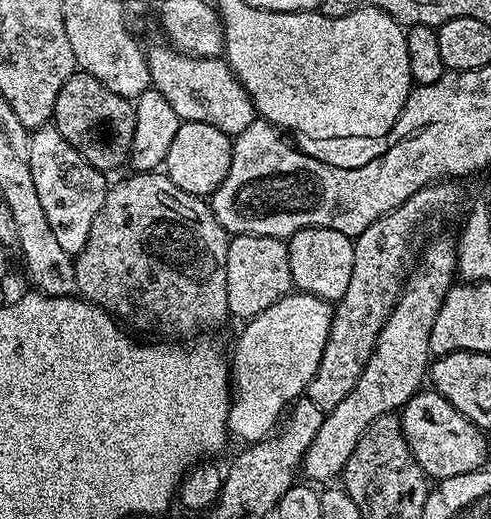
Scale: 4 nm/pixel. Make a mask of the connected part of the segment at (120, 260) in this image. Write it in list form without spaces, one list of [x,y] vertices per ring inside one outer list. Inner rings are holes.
[[[164,170],[142,171],[130,176],[130,179],[114,187],[112,184],[106,190],[103,205],[91,225],[87,245],[83,245],[74,258],[80,298],[103,308],[118,321],[129,322],[128,326],[134,332],[154,331],[157,337],[192,336],[204,332],[201,331],[204,327],[228,320],[225,265],[230,236],[217,224],[212,206],[200,195],[183,193],[183,189],[179,189]]]

